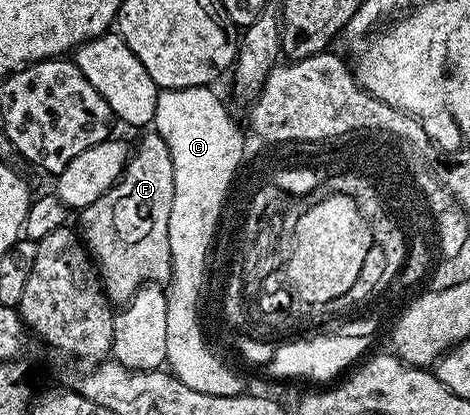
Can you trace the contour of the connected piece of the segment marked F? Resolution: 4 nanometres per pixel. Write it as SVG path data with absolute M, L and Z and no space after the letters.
M144 132L139 146L133 152L115 185L109 187L99 199L89 203L78 214L78 232L91 254L92 262L103 282L103 291L112 303L126 303L142 285L167 283L171 279L171 252L169 251L169 211L173 211L173 159L162 135Z

